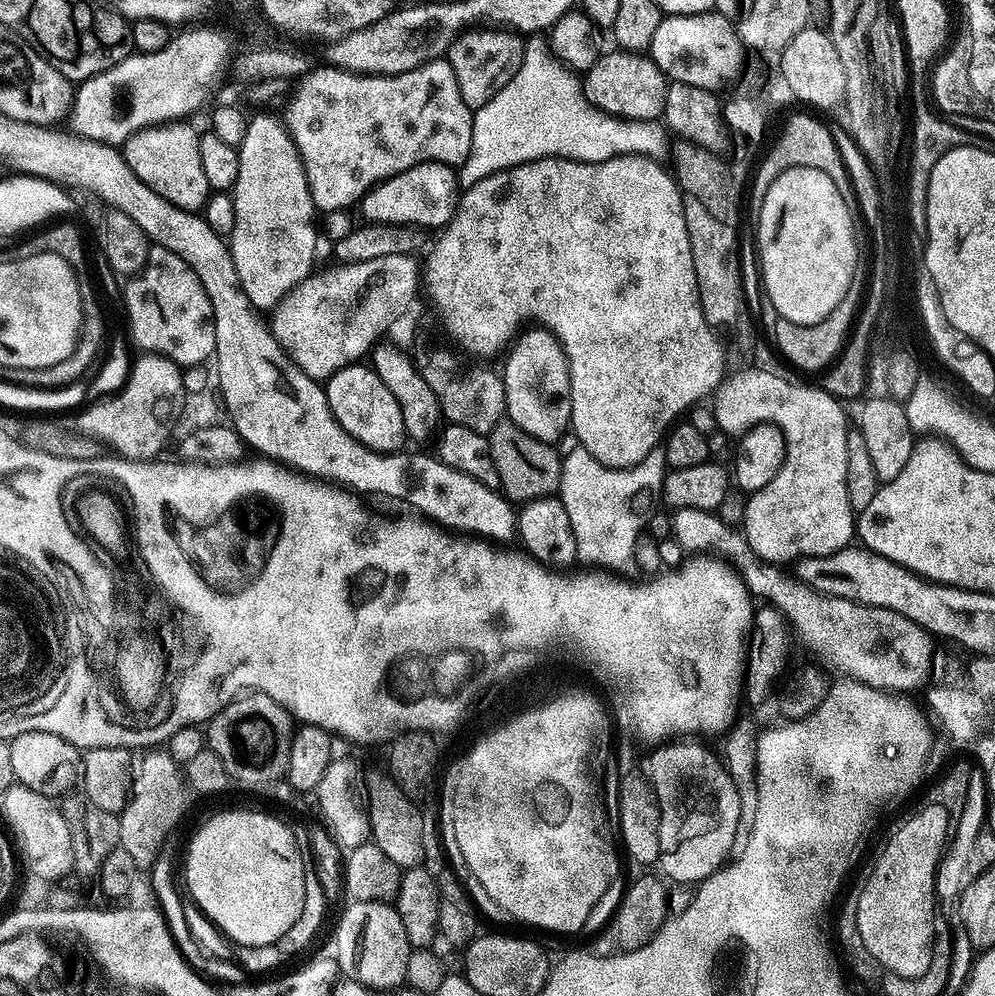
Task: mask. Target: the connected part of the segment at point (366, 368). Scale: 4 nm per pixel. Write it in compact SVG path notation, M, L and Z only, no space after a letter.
M364 362L347 364L328 377L323 389L338 426L359 444L364 444L371 452L400 452L403 449L406 437L402 410L371 366Z

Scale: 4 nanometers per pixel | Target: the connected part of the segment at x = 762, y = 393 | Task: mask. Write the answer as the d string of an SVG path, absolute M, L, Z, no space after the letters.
M752 368L741 371L733 376L731 373L714 393L710 407L718 424L773 424L782 430L786 438L786 458L782 462L782 470L778 470L770 486L762 486L762 490L751 493L744 505L742 531L749 546L761 560L777 566L805 556L829 556L849 547L854 540L857 517L850 506L846 486L846 438L850 425L844 417L845 405L820 386L811 388L808 384L795 384L788 376L775 377Z

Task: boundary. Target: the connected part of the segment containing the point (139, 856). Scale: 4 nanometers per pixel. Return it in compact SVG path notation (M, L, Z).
M148 748L133 757L131 794L123 811L119 813L119 847L128 851L134 858L137 869L144 870L155 860L160 850L160 844L165 840L171 828L177 824L184 810L182 790L184 791L184 780L180 766L169 755L167 749Z

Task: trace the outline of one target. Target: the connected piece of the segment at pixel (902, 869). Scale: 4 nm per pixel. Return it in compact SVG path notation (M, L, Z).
M925 803L925 808L920 808L888 841L884 844L884 849L880 852L880 857L876 860L876 865L872 868L872 873L868 876L868 881L864 884L864 889L858 892L858 934L862 934L862 946L866 946L866 950L870 950L873 961L877 965L881 964L884 972L893 972L894 974L902 974L902 978L918 978L922 974L926 974L926 970L930 970L930 958L932 957L932 935L934 934L934 918L938 914L938 901L935 890L936 870L944 856L946 845L950 840L950 821L946 810L941 804Z

